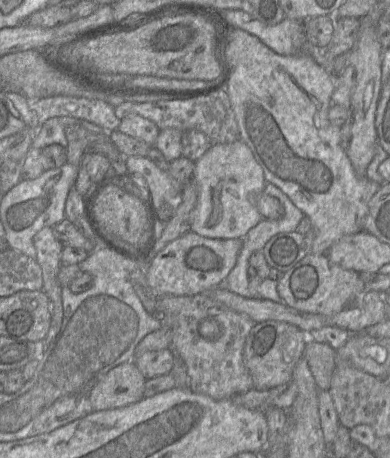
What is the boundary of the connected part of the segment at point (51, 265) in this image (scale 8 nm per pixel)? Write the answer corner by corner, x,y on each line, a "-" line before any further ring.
43,227
33,237
36,249
35,260
42,270
43,287
50,302
50,327
43,338
37,343
37,356
35,360
43,357
46,347
51,343
59,332
63,318
61,291
62,286
58,281
58,272
61,266
61,253
64,248
62,243
55,237
52,227

